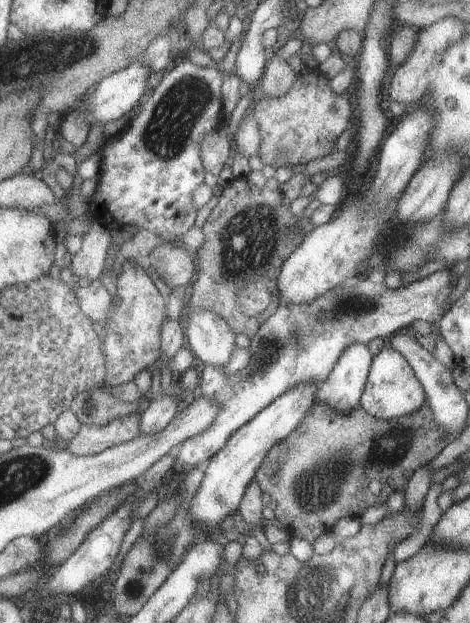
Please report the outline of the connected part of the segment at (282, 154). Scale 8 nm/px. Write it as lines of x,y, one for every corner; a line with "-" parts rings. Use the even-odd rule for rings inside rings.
318,68
299,73
290,90
274,100
260,96
251,110
260,129
259,157
264,165
280,166
307,164
310,160
328,156
337,138
347,130
352,106
349,94
335,94
329,78

